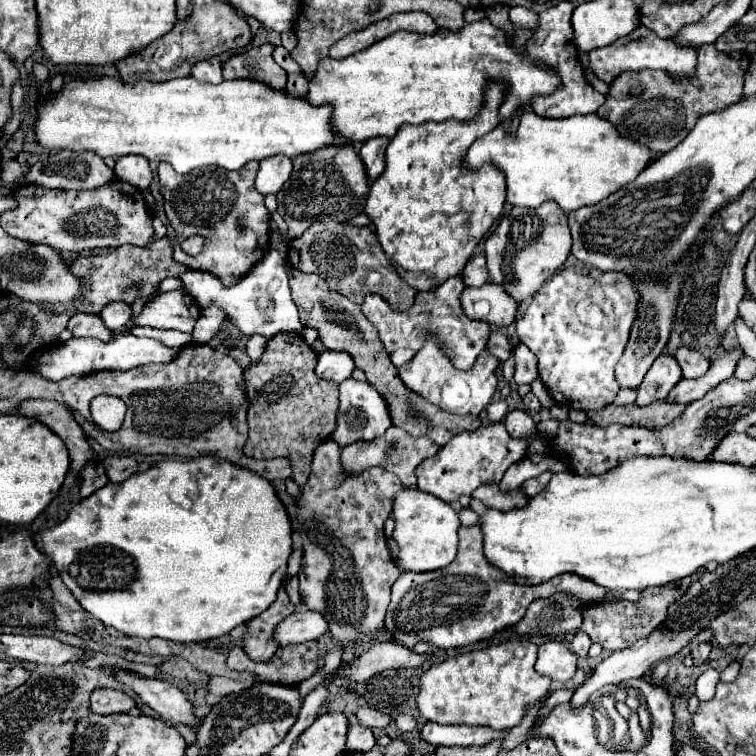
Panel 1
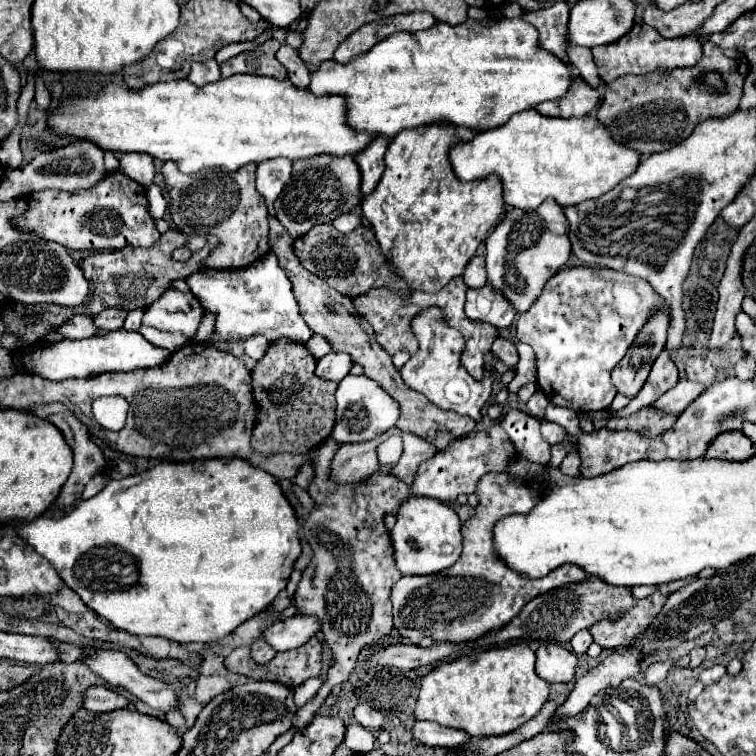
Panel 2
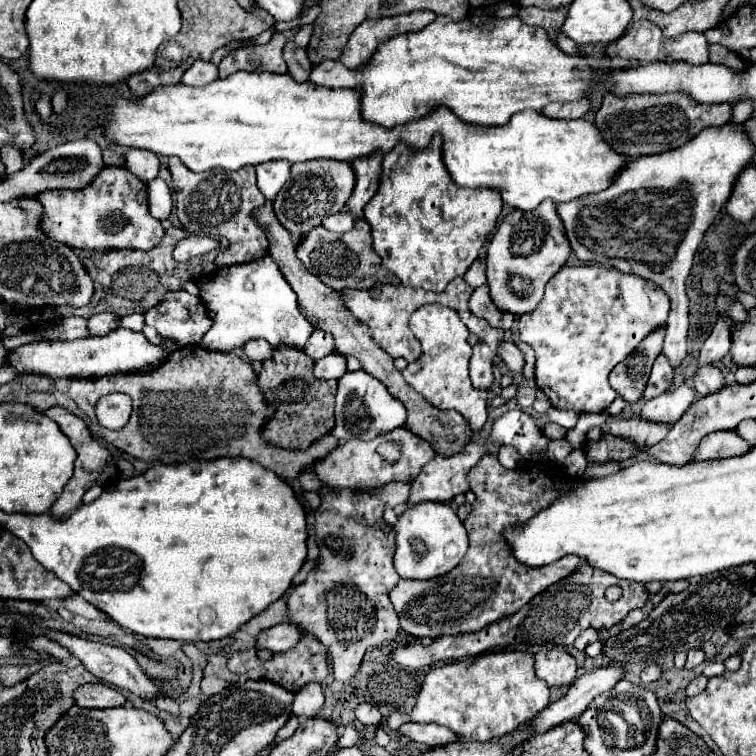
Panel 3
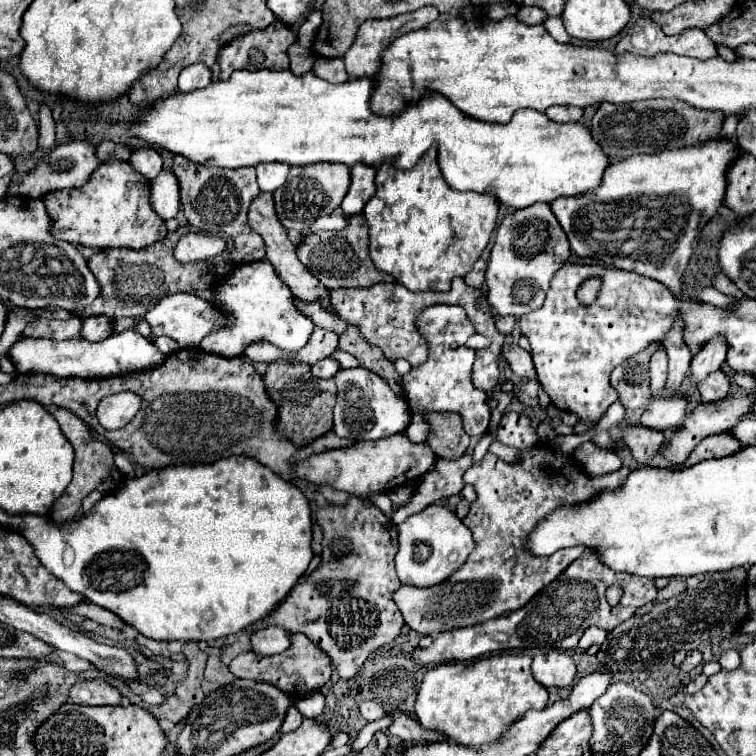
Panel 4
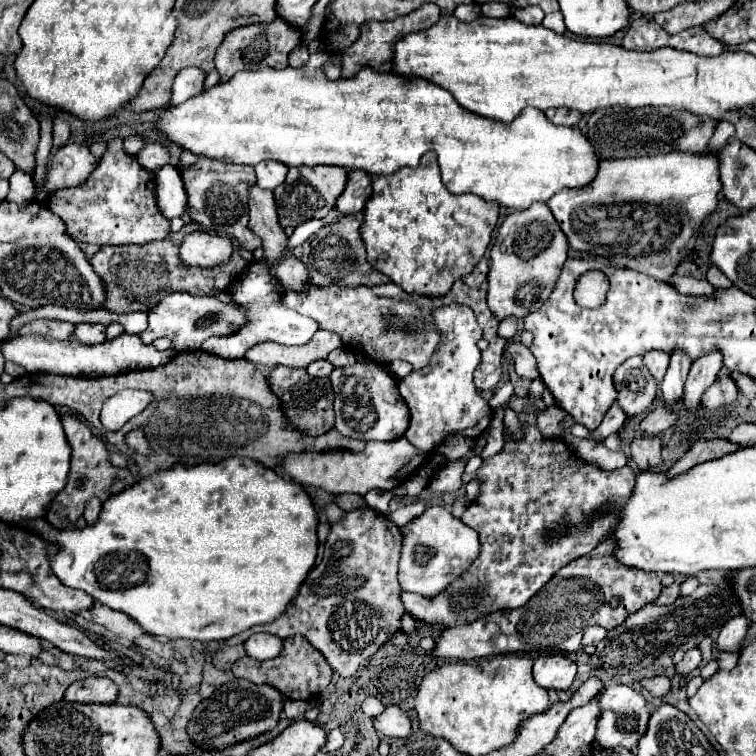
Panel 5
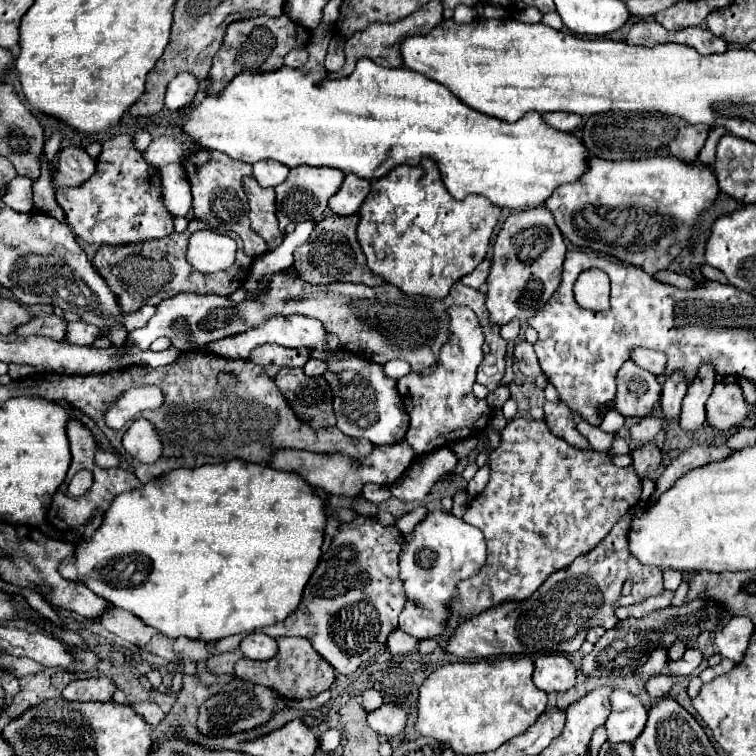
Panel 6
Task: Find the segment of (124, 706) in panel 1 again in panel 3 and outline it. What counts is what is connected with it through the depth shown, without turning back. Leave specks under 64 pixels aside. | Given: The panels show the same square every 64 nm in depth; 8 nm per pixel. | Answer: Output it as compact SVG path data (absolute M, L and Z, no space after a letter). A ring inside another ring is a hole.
M106 682L78 686L74 690L74 700L82 708L114 708L126 702L126 698Z

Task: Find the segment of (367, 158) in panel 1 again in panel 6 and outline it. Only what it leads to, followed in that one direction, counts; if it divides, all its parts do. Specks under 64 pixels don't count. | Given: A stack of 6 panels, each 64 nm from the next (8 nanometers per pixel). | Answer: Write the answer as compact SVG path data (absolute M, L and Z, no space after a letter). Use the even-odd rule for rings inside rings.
M348 174L340 186L340 190L330 198L328 206L338 216L352 216L362 206L364 198L370 192L370 182L360 180L358 176Z

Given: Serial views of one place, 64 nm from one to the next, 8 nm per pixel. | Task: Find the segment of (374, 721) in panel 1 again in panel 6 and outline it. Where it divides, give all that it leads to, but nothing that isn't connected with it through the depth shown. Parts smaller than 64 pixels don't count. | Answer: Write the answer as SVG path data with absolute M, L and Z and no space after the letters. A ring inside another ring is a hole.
M366 690L364 694L362 694L362 706L366 708L366 710L374 710L374 708L378 708L382 704L382 694L378 692L378 690Z

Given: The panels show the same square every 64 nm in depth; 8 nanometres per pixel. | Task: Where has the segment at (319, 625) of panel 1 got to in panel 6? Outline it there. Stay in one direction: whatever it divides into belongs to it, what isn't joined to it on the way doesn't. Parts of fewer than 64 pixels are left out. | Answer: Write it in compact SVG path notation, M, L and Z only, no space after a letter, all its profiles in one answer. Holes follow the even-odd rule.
M254 632L248 634L242 642L240 642L240 650L246 658L252 660L268 660L276 654L276 640L266 636L264 632Z

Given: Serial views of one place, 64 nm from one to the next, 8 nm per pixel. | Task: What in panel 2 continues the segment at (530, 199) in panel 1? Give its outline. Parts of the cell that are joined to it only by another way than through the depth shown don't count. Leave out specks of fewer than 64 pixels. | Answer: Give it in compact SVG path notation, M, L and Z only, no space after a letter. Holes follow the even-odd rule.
M524 110L512 116L508 124L494 130L478 132L472 140L454 144L450 148L450 164L454 168L454 174L462 182L476 182L488 176L498 176L504 188L504 202L520 210L534 210L546 198L556 200L560 206L570 206L588 198L602 196L604 192L612 190L620 180L624 180L624 176L630 176L636 170L638 162L640 158L630 148L620 148L620 144L616 144L608 136L608 132L604 132L604 126L596 118L551 118L540 116L536 110Z

